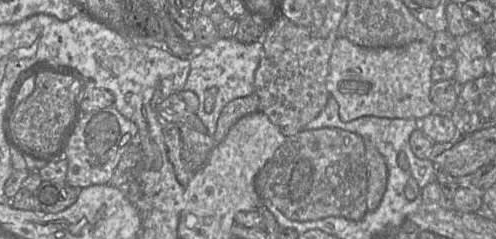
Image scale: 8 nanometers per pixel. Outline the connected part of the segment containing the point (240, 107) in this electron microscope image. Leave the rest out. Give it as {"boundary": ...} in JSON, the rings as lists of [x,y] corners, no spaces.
{"boundary":[[[253,92],[249,96],[232,100],[222,109],[217,128],[213,135],[215,144],[219,144],[227,135],[229,129],[243,116],[259,111],[259,98]]]}

